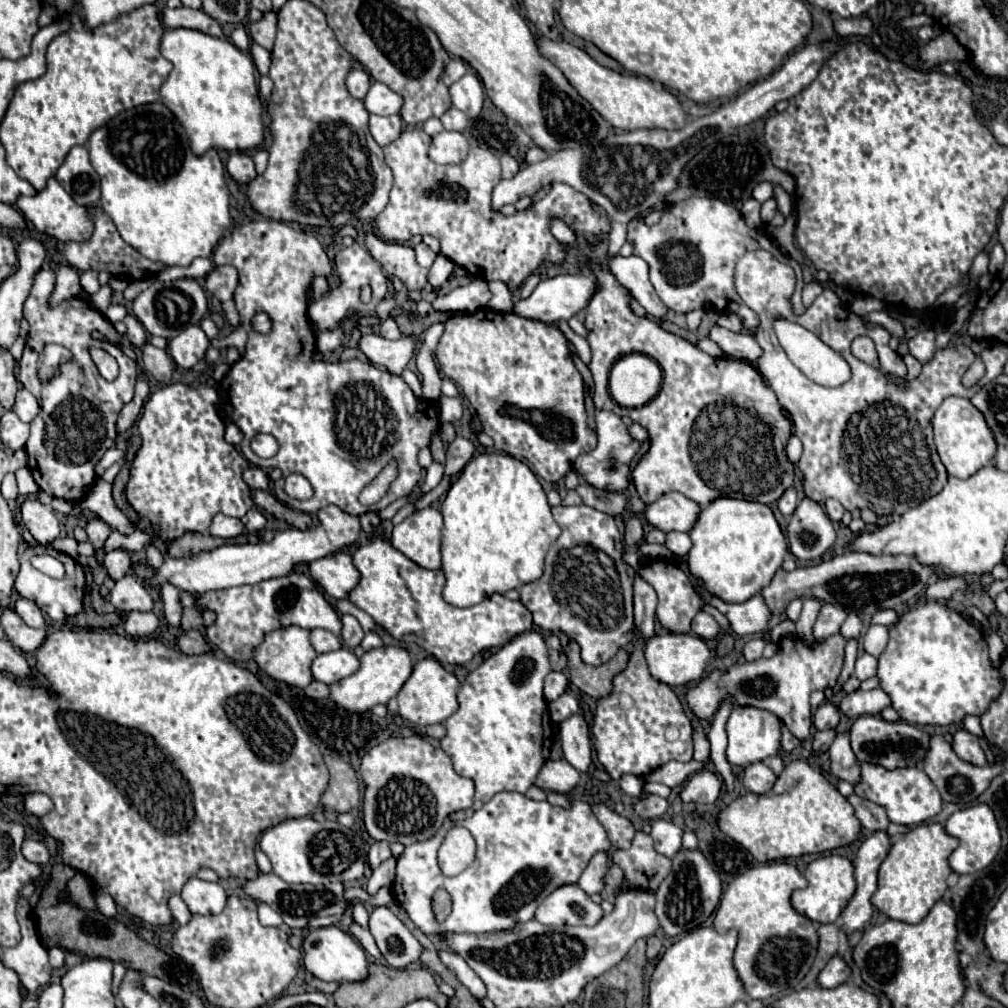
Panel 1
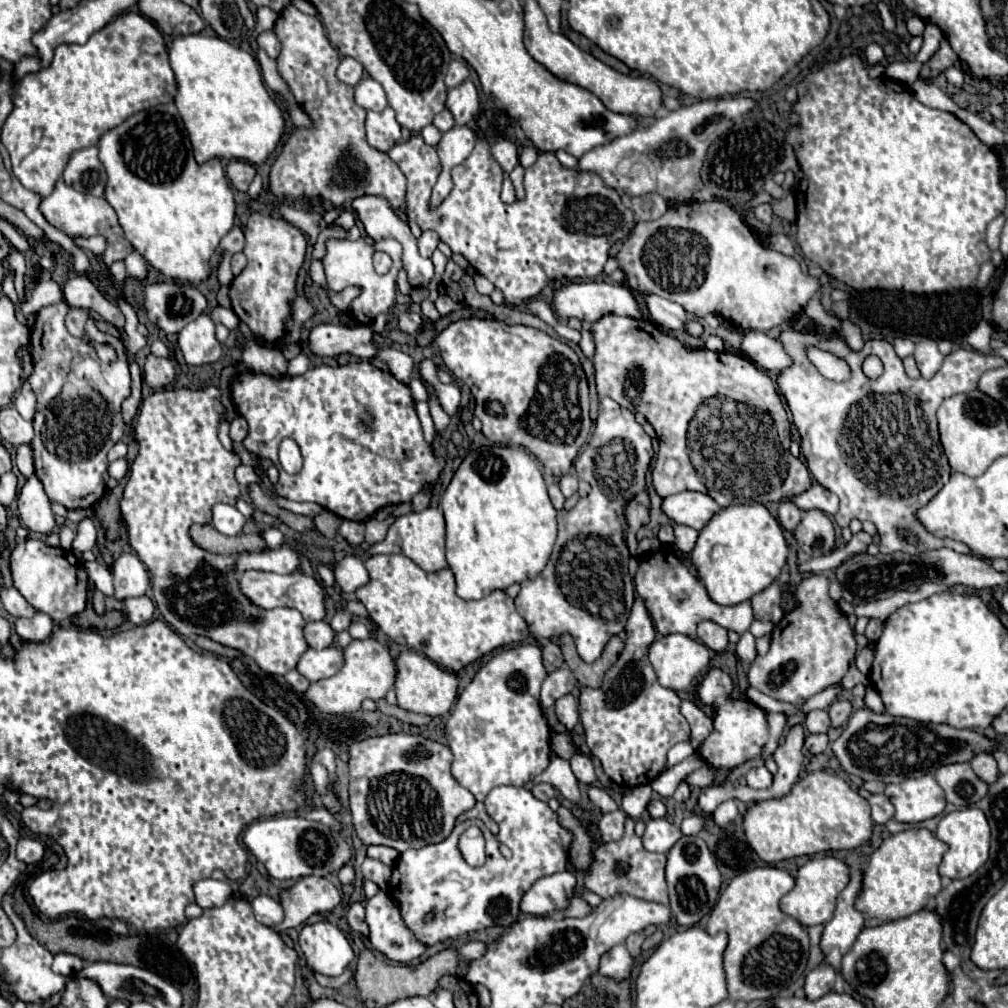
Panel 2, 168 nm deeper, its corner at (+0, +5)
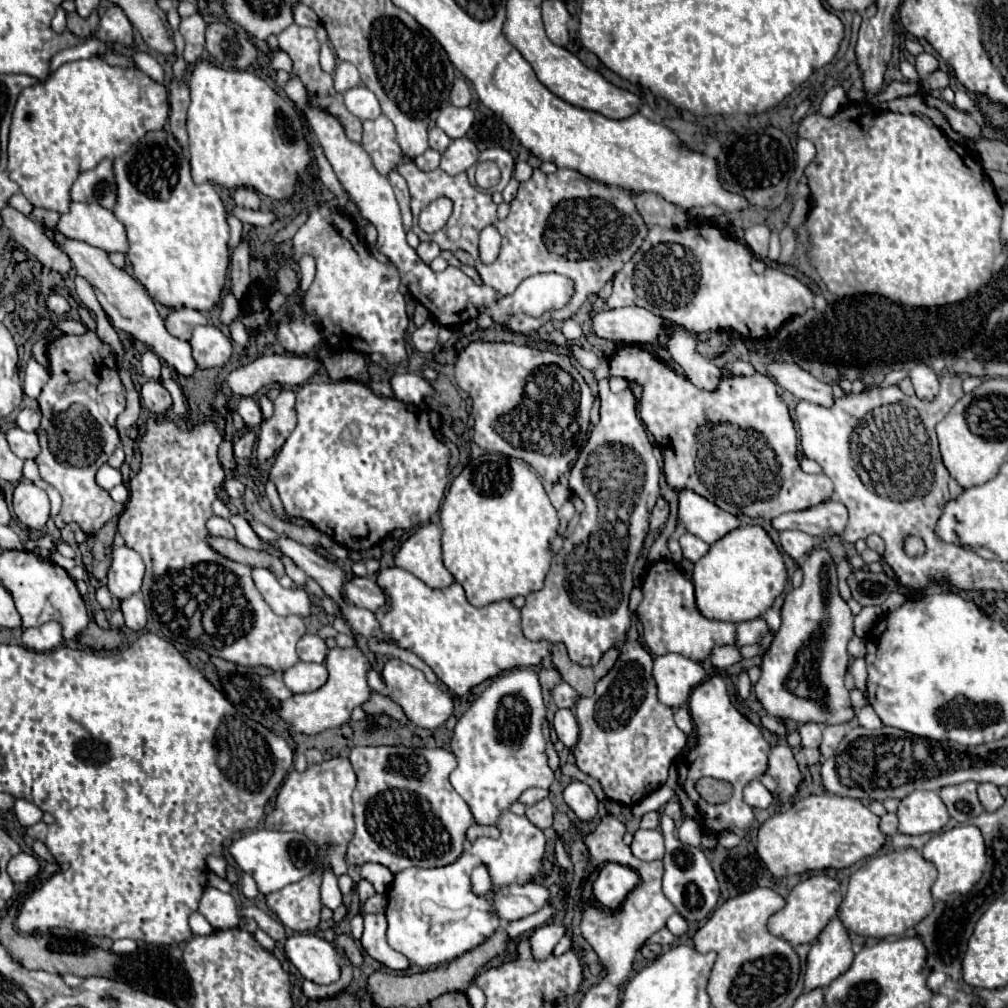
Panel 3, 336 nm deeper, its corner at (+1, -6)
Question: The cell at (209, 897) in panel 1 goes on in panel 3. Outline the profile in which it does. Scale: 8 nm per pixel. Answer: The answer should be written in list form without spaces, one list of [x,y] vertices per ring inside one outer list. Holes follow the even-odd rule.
[[[214,887],[204,889],[198,911],[208,919],[208,923],[214,929],[232,929],[232,927],[238,927],[238,921],[240,921],[234,897]]]

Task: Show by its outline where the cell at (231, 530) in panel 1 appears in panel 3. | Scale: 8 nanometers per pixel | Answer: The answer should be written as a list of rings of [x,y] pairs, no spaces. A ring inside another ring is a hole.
[[[210,517],[208,523],[206,523],[210,535],[218,535],[218,537],[226,537],[226,539],[234,539],[236,537],[236,531],[234,531],[234,525],[228,521],[228,519],[222,519],[222,517]]]

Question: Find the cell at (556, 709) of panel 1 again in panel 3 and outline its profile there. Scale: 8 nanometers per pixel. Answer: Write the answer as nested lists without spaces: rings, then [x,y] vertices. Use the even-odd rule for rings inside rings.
[[[558,709],[554,715],[554,731],[558,735],[558,739],[566,745],[566,747],[574,747],[578,741],[578,723],[576,717],[570,709]]]

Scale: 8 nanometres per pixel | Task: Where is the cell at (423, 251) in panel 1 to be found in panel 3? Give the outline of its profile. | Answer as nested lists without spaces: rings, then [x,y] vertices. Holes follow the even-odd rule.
[[[428,241],[428,243],[420,243],[420,245],[416,247],[416,253],[418,253],[418,257],[420,257],[426,265],[430,265],[432,259],[440,255],[440,247],[438,247],[434,241]]]

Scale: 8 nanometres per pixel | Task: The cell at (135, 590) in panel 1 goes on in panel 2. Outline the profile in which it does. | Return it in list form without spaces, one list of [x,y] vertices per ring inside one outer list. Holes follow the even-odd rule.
[[[121,552],[121,556],[113,562],[111,574],[115,578],[115,598],[131,598],[131,596],[143,596],[149,586],[149,572],[145,570],[143,562],[131,554]]]

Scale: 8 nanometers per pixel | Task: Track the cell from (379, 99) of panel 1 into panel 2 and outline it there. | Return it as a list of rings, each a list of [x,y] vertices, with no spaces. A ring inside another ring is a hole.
[[[363,78],[357,86],[355,86],[355,102],[365,108],[365,110],[383,110],[387,106],[387,98],[385,98],[385,90],[379,82],[375,82],[373,78]]]

